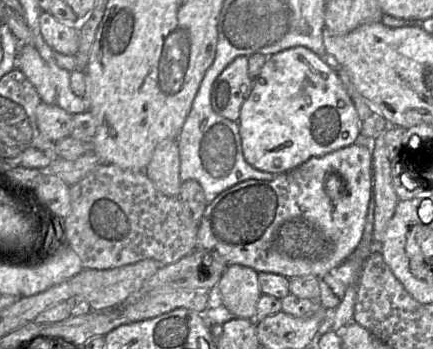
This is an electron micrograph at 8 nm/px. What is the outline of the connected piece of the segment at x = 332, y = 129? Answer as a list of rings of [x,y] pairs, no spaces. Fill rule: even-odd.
[[[304,46],[283,50],[266,59],[249,97],[241,106],[238,125],[246,162],[260,171],[273,174],[289,172],[310,158],[350,146],[360,133],[355,105],[334,66]]]

